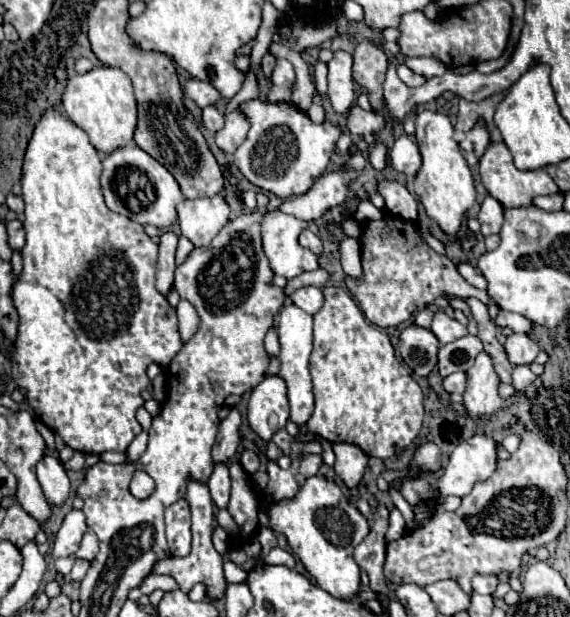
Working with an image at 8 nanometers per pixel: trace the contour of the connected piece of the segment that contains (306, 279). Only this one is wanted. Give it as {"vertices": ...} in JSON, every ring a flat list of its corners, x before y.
{"vertices":[[315,269,315,271,307,271,307,273,301,273,299,277,295,277,293,281,289,281,287,283,287,287,285,287,285,293,289,295,289,293,293,293,295,289,299,289,299,287,305,287,305,285,315,285,315,287,323,287,325,283,329,281,329,273,325,271,325,269]]}

